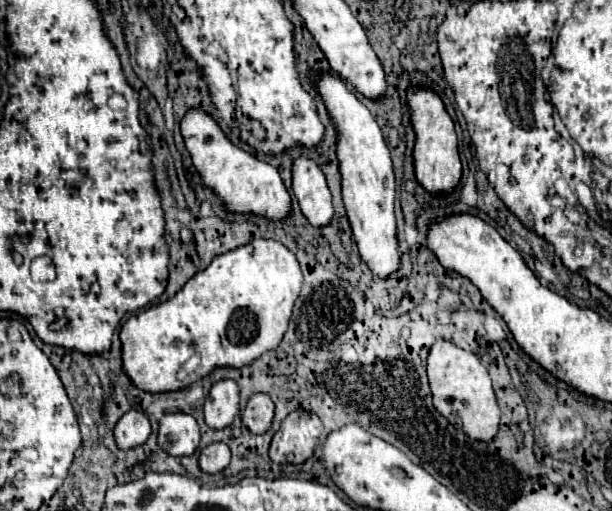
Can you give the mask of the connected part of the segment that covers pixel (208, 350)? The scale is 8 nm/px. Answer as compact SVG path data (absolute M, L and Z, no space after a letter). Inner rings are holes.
M254 238L236 250L220 254L212 260L212 264L206 270L194 274L186 282L186 286L180 292L176 292L174 298L150 306L148 310L134 314L126 320L126 324L120 330L124 372L140 390L168 392L190 386L192 382L206 376L210 370L218 366L242 368L282 342L294 302L300 294L300 286L302 272L294 252L290 252L284 244L276 240ZM196 352L202 356L200 366L184 380L178 380L178 368Z

